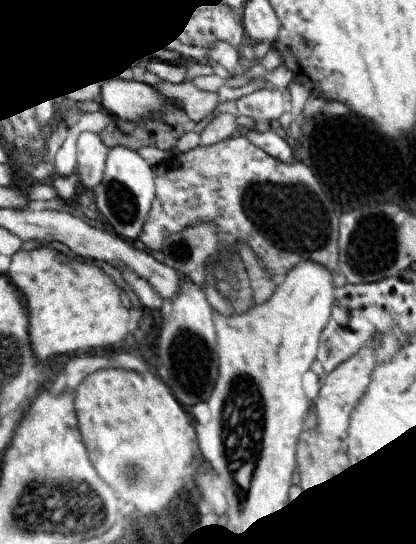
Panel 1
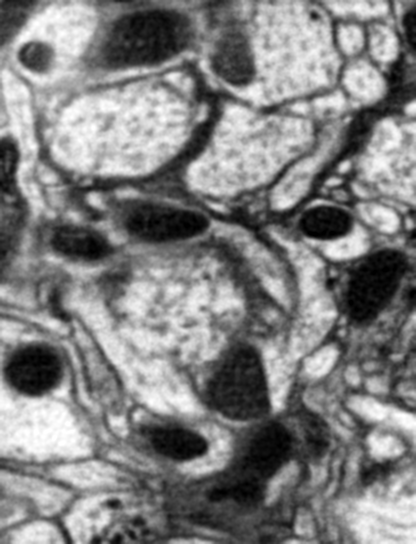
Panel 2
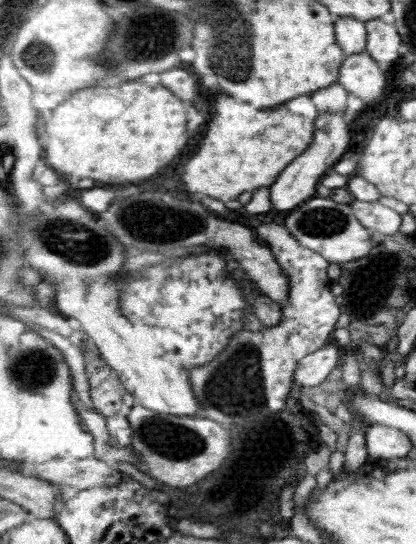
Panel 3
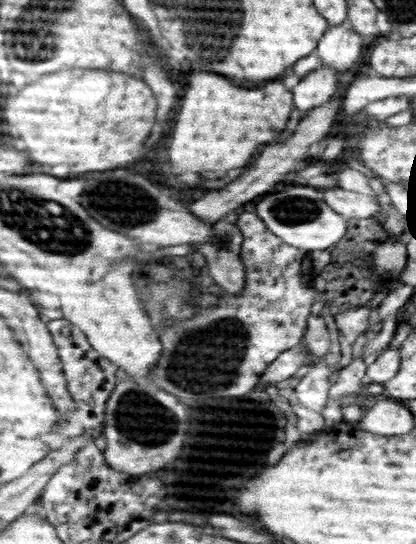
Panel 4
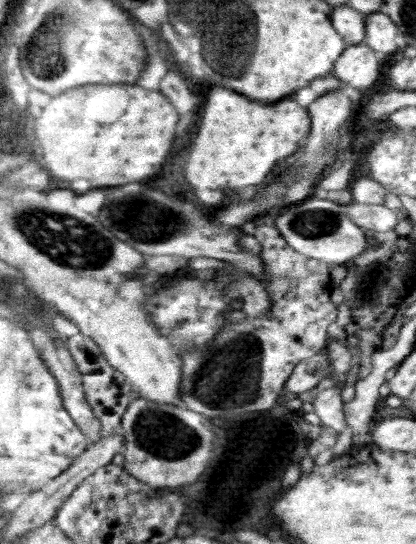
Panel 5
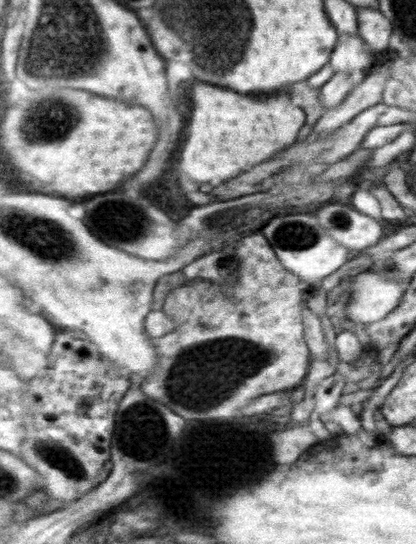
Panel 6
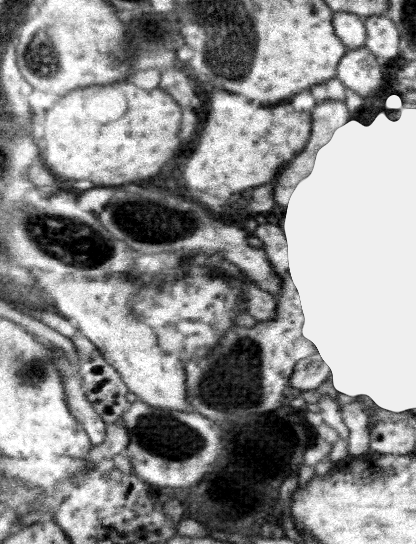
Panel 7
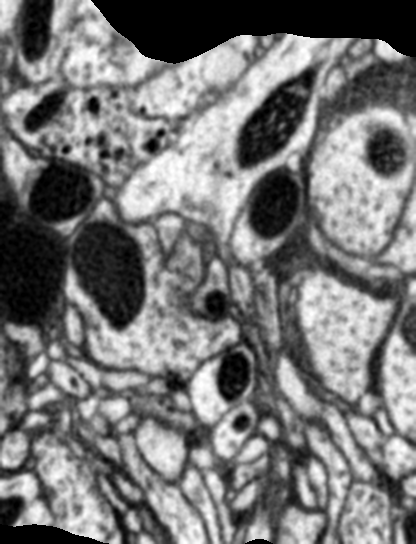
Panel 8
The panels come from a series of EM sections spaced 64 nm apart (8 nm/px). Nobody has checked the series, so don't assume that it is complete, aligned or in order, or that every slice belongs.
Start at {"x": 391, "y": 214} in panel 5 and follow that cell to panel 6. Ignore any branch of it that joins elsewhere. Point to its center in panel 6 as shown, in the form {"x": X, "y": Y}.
{"x": 346, "y": 226}

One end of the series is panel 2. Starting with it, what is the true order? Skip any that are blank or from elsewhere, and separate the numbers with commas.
2, 3, 7, 5, 4, 1, 8, 6

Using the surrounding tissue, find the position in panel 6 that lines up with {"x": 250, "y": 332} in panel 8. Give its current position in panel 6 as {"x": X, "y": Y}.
{"x": 250, "y": 226}

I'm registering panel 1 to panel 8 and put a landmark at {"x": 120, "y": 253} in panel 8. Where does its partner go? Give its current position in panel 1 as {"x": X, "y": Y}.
{"x": 288, "y": 237}

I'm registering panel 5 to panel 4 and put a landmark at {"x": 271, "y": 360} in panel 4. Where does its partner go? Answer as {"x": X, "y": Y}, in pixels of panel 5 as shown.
{"x": 289, "y": 374}

